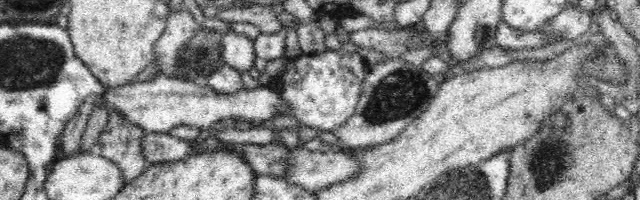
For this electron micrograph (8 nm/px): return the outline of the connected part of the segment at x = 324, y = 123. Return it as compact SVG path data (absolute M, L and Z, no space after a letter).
M326 49L320 54L302 53L290 69L283 68L276 77L282 115L296 119L304 127L336 135L336 131L355 113L366 67L366 61L352 51Z

